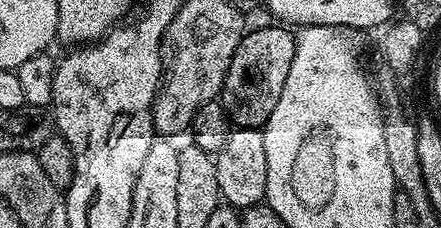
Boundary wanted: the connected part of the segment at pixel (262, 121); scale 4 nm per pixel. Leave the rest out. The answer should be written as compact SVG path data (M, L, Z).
M285 25L262 26L259 30L247 29L228 65L226 79L223 81L220 101L231 123L238 128L265 127L284 80L288 80L288 68L292 66L295 35Z

